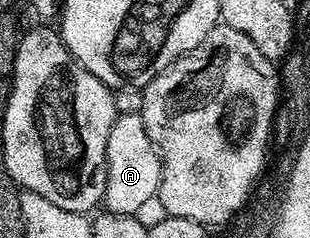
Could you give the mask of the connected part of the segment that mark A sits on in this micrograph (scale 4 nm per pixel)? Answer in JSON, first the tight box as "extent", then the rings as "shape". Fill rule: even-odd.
{"extent":[100,114,162,215],"shape":[[[119,114],[108,133],[106,166],[104,168],[106,188],[100,197],[106,203],[105,210],[111,215],[133,215],[144,201],[155,198],[162,180],[162,161],[154,149],[154,143],[144,129],[141,114]]]}

